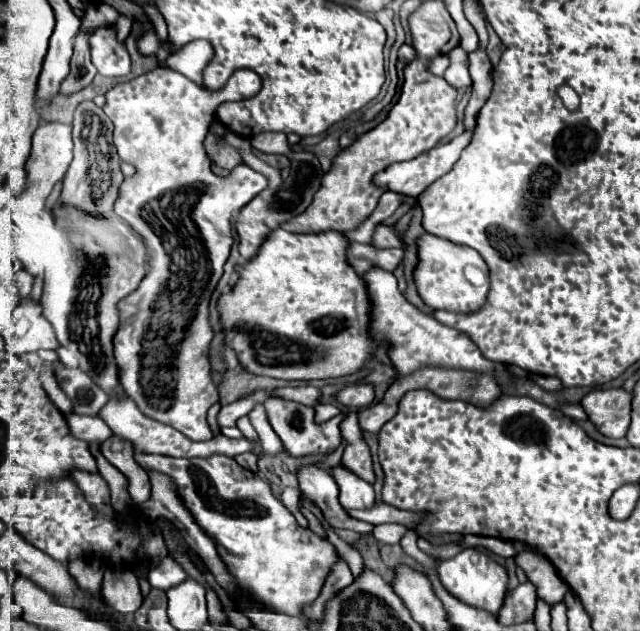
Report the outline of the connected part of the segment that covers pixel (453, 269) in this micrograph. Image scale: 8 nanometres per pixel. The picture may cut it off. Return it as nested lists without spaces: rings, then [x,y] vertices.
[[[429,233],[419,237],[417,245],[419,245],[419,265],[415,269],[415,283],[421,299],[429,307],[445,311],[481,309],[481,303],[485,303],[485,295],[489,291],[489,271],[481,255],[471,247],[455,245]]]

